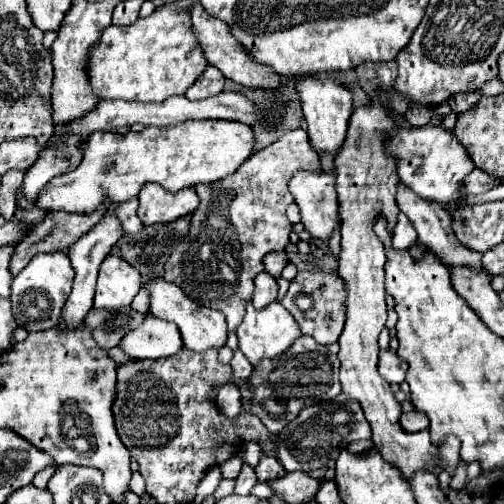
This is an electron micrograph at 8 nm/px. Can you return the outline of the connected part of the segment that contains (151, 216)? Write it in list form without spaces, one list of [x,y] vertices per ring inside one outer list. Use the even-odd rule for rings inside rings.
[[[146,184],[138,194],[138,218],[150,224],[166,224],[180,216],[186,216],[198,208],[198,194],[194,188],[184,188],[180,192],[166,192],[158,184]]]

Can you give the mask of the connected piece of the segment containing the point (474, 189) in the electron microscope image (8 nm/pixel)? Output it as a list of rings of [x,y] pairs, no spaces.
[[[474,168],[466,178],[464,178],[464,192],[466,194],[482,194],[482,192],[488,192],[492,190],[494,186],[502,184],[502,180],[494,180],[494,176],[486,176],[486,172]]]

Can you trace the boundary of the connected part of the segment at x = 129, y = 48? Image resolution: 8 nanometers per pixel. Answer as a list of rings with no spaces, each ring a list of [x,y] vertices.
[[[182,2],[164,4],[148,18],[138,18],[130,26],[110,26],[102,30],[102,40],[90,48],[90,88],[100,100],[138,100],[162,102],[170,96],[182,96],[206,68],[206,58],[190,32],[190,16],[182,10]]]

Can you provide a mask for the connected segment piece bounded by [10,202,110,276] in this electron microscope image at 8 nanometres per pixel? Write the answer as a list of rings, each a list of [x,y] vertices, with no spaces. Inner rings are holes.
[[[104,202],[92,214],[66,214],[66,212],[50,212],[36,228],[24,238],[10,258],[10,274],[18,276],[18,272],[28,264],[28,260],[38,252],[60,252],[74,244],[80,236],[92,230],[104,216],[110,202]]]

